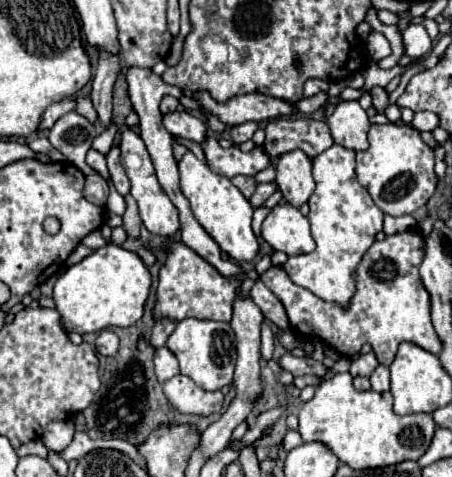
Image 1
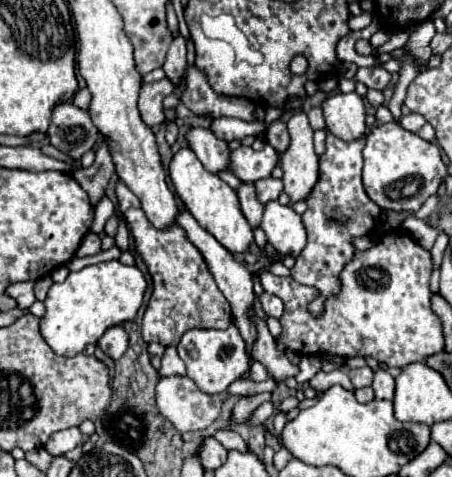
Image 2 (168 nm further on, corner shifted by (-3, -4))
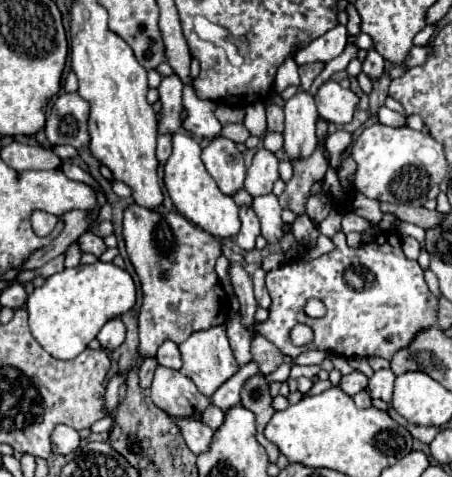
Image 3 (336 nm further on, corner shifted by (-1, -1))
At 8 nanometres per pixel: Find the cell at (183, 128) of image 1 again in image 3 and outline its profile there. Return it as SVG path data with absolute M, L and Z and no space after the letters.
M223 136L213 138L201 154L201 160L207 168L207 172L215 178L219 188L225 194L235 194L243 186L245 180L245 166L243 166L243 156L235 148L235 142Z

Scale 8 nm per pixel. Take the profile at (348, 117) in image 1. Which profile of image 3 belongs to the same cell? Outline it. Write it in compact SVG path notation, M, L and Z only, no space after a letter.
M325 82L315 94L317 112L323 120L333 124L349 124L359 106L359 96L351 88L341 88L337 82Z

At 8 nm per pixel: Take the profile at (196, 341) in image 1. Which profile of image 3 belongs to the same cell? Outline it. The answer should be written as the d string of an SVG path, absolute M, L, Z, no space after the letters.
M219 324L209 330L203 330L203 332L193 332L183 344L179 344L179 350L181 350L181 358L183 358L181 372L187 378L191 378L195 382L195 386L199 388L199 392L203 392L205 396L213 396L215 390L239 370L239 364L229 346L227 324Z

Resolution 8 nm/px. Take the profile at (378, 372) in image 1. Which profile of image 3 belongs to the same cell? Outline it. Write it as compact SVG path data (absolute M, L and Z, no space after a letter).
M379 370L369 378L369 392L373 398L381 398L383 402L391 402L393 396L395 374L391 370Z

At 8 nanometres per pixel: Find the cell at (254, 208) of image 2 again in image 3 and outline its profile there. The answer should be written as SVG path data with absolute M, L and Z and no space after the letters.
M241 206L239 208L239 218L241 218L241 230L237 234L237 244L243 250L253 250L255 248L255 240L261 234L261 226L259 226L259 218L253 212L251 206Z

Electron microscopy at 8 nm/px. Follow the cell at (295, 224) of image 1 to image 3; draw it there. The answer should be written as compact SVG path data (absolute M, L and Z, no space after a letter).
M265 194L265 196L259 196L253 200L253 210L255 214L259 216L259 222L261 222L261 236L269 242L269 244L277 244L285 232L283 232L283 218L281 218L281 206L277 202L277 196L273 194Z

